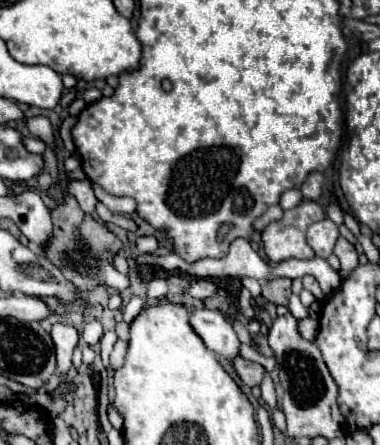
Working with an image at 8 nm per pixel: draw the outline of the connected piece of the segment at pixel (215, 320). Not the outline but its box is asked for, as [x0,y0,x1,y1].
[189,308,241,362]

